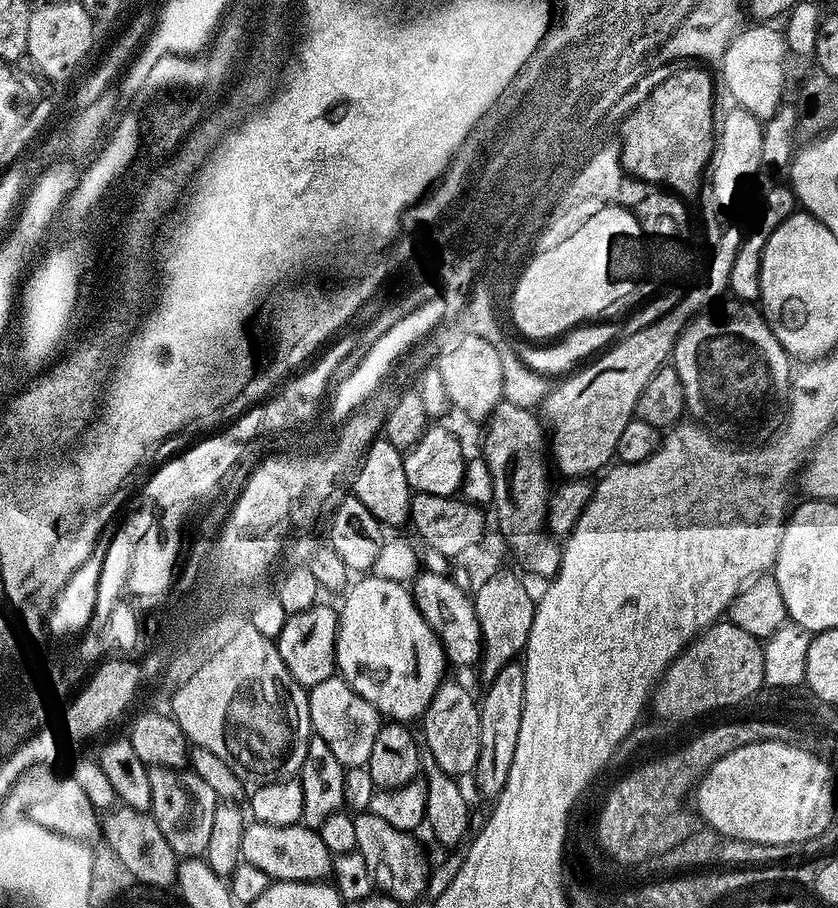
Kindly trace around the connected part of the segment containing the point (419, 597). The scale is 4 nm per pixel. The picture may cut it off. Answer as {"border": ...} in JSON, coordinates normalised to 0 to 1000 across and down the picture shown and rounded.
{"border":[[[502,629],[489,643],[492,662],[496,664],[501,680],[511,686],[520,704],[525,706],[525,713],[530,715],[533,730],[538,735],[541,731],[544,736],[558,736],[562,731],[564,735],[572,732],[573,717],[578,715],[568,666],[564,657],[553,646],[549,649],[538,633],[535,634]]]}

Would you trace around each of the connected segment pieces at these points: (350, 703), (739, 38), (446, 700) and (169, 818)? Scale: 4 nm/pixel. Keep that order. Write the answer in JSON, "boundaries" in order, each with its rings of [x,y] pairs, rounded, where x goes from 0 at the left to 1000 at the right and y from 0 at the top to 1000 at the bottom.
{"boundaries":[[[[397,742],[389,751],[379,751],[379,756],[368,762],[368,781],[372,792],[372,805],[384,813],[384,817],[389,817],[394,830],[399,830],[399,835],[403,835],[403,839],[416,847],[433,847],[442,835],[442,826],[446,826],[446,813],[451,813],[456,801],[456,790],[449,779],[428,767],[405,743]]],[[[900,26],[900,30],[882,35],[872,43],[869,53],[865,55],[859,67],[864,93],[870,104],[878,109],[877,113],[888,119],[893,124],[906,132],[916,131],[926,123],[933,106],[933,93],[936,90],[936,73],[933,70],[933,59],[936,61],[937,47],[934,36],[921,31],[919,26]]],[[[538,747],[531,748],[506,781],[504,796],[505,823],[518,830],[518,839],[532,854],[553,857],[567,847],[573,825],[573,782],[569,772],[563,772],[562,764],[551,754],[543,753]]],[[[214,846],[177,847],[179,861],[179,901],[189,910],[193,923],[203,927],[203,936],[212,945],[239,945],[245,942],[254,913],[260,878],[233,848]]]]}

